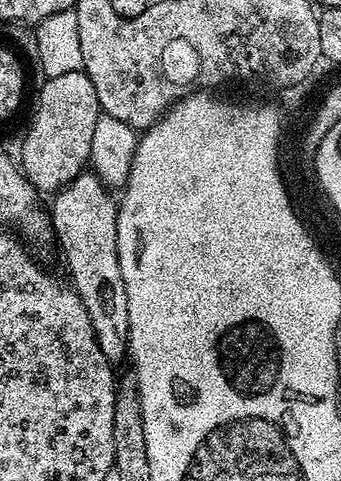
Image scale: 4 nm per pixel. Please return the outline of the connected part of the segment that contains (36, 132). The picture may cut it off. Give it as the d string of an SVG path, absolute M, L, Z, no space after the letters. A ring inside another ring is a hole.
M82 70L46 78L43 83L19 159L24 175L37 191L52 194L83 173L101 109L94 84Z

